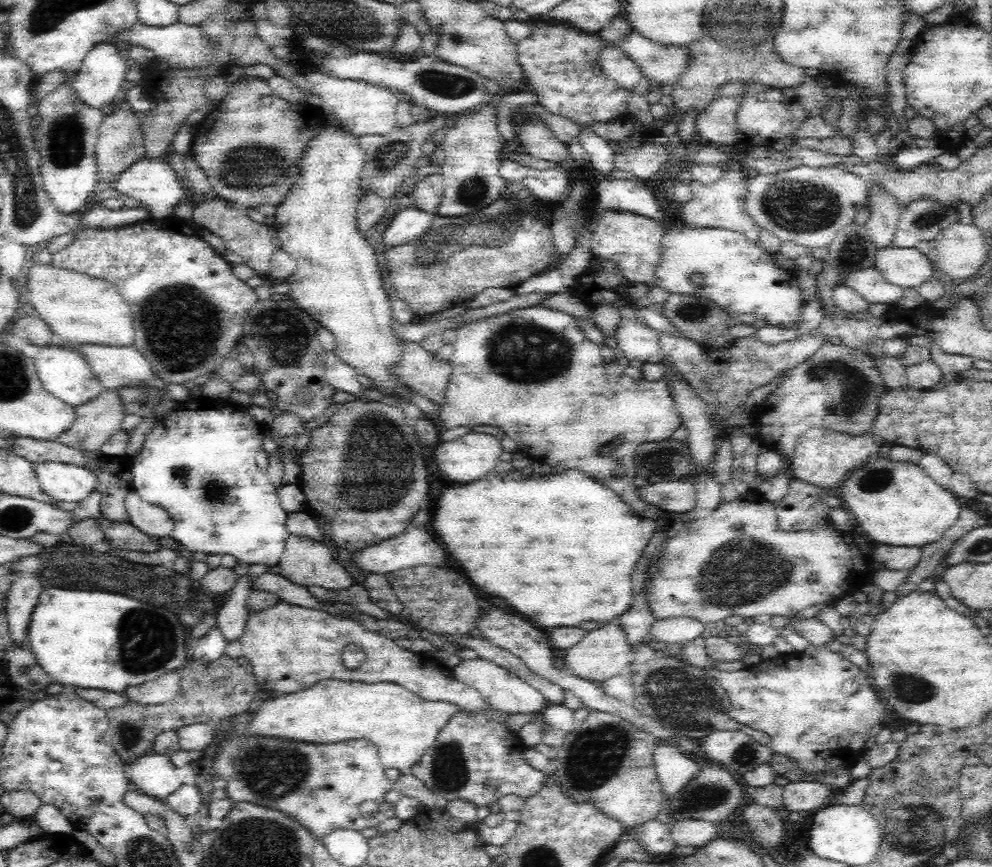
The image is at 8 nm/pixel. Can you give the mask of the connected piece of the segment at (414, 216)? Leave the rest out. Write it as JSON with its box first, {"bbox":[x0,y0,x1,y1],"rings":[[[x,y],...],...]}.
{"bbox":[382,207,435,248],"rings":[[[412,207],[401,209],[394,215],[387,230],[382,232],[385,244],[388,248],[397,247],[422,236],[434,217],[435,215]]]}

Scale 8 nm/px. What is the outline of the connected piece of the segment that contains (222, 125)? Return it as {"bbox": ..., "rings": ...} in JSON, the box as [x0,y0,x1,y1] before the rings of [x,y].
{"bbox":[191,79,322,209],"rings":[[[241,79],[231,85],[228,95],[217,102],[214,110],[196,125],[191,155],[208,178],[212,188],[211,196],[245,209],[258,208],[262,204],[277,207],[298,180],[300,171],[296,168],[296,160],[306,148],[308,140],[317,133],[322,117],[320,108],[307,108],[274,95],[274,90],[264,79]]]}

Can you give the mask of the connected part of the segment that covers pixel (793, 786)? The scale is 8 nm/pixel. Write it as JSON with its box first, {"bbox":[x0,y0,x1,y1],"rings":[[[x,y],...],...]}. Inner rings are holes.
{"bbox":[781,778,837,813],"rings":[[[813,778],[795,780],[784,785],[781,806],[789,812],[813,813],[828,806],[833,793],[837,792],[831,790],[831,786],[816,782]]]}

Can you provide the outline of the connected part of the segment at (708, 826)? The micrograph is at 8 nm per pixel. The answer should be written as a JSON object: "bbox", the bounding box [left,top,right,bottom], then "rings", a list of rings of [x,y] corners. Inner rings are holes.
{"bbox":[669,819,718,848],"rings":[[[686,819],[672,821],[669,830],[672,840],[680,846],[694,846],[702,848],[712,839],[718,837],[716,825],[707,820]]]}

